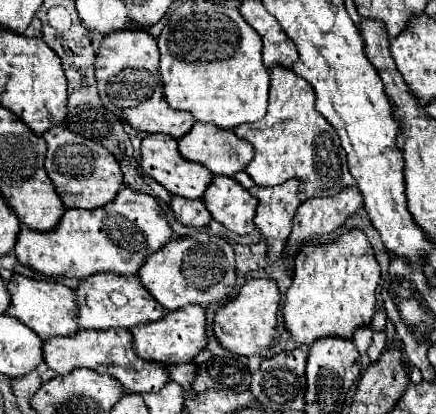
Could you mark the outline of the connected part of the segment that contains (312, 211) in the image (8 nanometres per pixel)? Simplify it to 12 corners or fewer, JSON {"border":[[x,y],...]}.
{"border":[[357,187],[299,205],[287,257],[321,243],[363,207]]}

